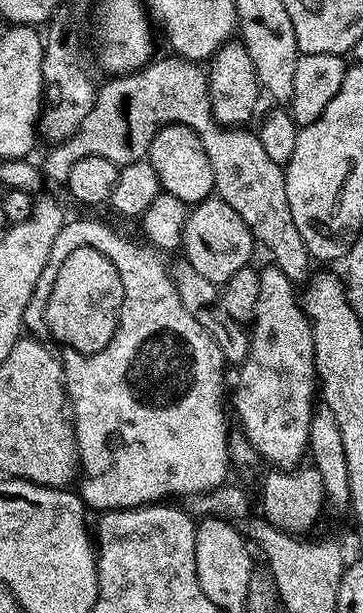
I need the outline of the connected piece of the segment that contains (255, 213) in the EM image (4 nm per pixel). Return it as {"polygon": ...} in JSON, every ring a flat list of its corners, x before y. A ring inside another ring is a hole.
{"polygon":[[173,54,167,55,167,60,155,59,153,62,146,65,145,68,139,68,137,72,127,72,125,74,115,75,107,84,103,83,98,90,98,96,94,100,94,105,92,110,88,110,88,118,84,118,84,123,80,125,80,130,76,130,76,134,72,134,72,138,68,138,63,144,55,144,49,150,50,153,46,156,46,164,44,163,44,176,47,181,50,180,58,186,65,185,68,174,72,171,72,166,76,162,80,162,80,158,88,158,89,156,95,156,96,158,108,158,114,164,119,166,124,164,131,164,137,160,147,159,148,153,150,151,150,143,152,138,156,138,156,134,164,126,169,124,183,124,188,126,198,137,200,142,204,146,204,150,208,154,208,162,212,162,212,174,214,175,214,192,216,193,217,199,228,202,228,206,232,206,232,210,236,210,236,214,240,214,240,218,244,218,244,222,249,226,250,233,253,234,255,241,259,245,262,244,267,248,268,251,274,255,273,263,280,269,284,270,284,274,288,274,290,281,295,284,295,286,302,286,309,281,312,275,312,257,308,246,304,246,304,238,300,238,300,230,296,230,296,222,292,222,292,210,288,210,288,194,286,193,286,174,283,165,272,162,272,158,268,158,268,150,264,150,262,145,261,135,257,131,246,132,245,127,239,126,237,128,228,128,224,124,219,124,218,119,214,117,212,112,212,102,210,101,210,81,208,79,208,72,201,63,192,60,183,60]]}

